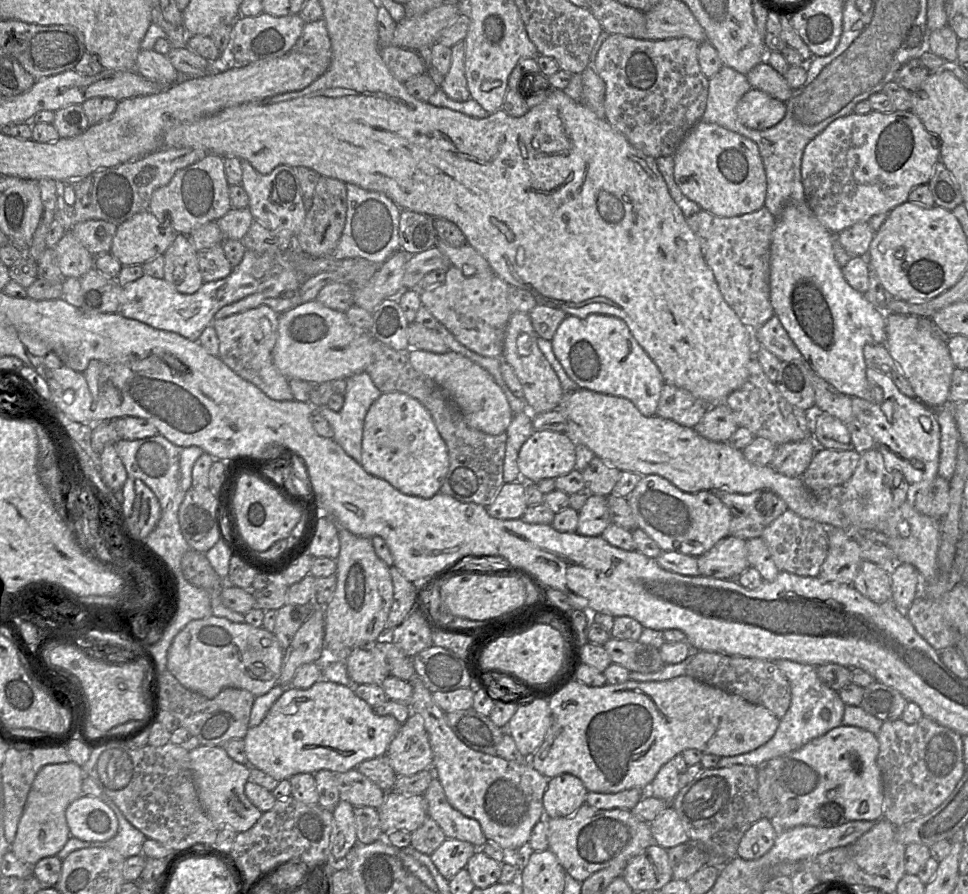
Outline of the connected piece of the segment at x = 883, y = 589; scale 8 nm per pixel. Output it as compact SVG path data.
M862 560L852 586L876 603L891 601L891 578L888 570L876 563Z

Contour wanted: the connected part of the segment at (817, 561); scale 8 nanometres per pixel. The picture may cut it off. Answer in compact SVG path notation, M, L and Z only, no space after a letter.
M787 510L771 524L765 526L760 537L769 547L779 571L787 571L799 576L818 576L829 551L829 529L791 510Z

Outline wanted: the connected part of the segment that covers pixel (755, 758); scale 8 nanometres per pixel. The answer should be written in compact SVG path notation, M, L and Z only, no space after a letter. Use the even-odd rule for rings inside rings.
M787 659L777 660L775 663L788 679L791 688L791 703L787 712L779 719L774 735L765 744L743 754L720 757L716 768L734 764L763 766L768 760L797 750L829 730L843 725L842 718L846 705L838 691L828 687L819 679L815 666Z

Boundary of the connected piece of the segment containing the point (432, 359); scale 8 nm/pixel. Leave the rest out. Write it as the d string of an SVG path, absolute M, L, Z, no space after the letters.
M409 349L407 355L417 372L433 380L448 394L460 409L469 427L489 435L506 432L514 414L504 392L485 369L453 351L436 354L420 349Z

